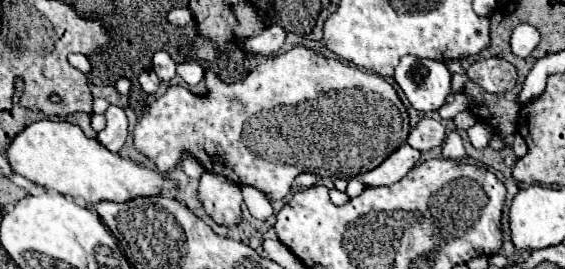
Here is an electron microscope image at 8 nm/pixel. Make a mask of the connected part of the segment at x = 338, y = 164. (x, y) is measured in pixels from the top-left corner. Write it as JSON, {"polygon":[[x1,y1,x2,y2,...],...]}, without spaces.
{"polygon":[[305,46,291,48,285,54,261,62,247,74,247,78,235,84,225,84,211,70,206,71,205,81,207,94,201,96,179,84,169,86,163,96,149,104,149,112,139,118,133,130,135,148,149,158,159,172,179,168,183,154,187,154,193,156,207,172,225,176,227,180,243,186,253,186,269,200,283,200,301,172,313,172,319,178,345,180,361,176,377,168,407,140,409,134,407,110,389,82,377,74,369,74,367,70,315,54]]}

